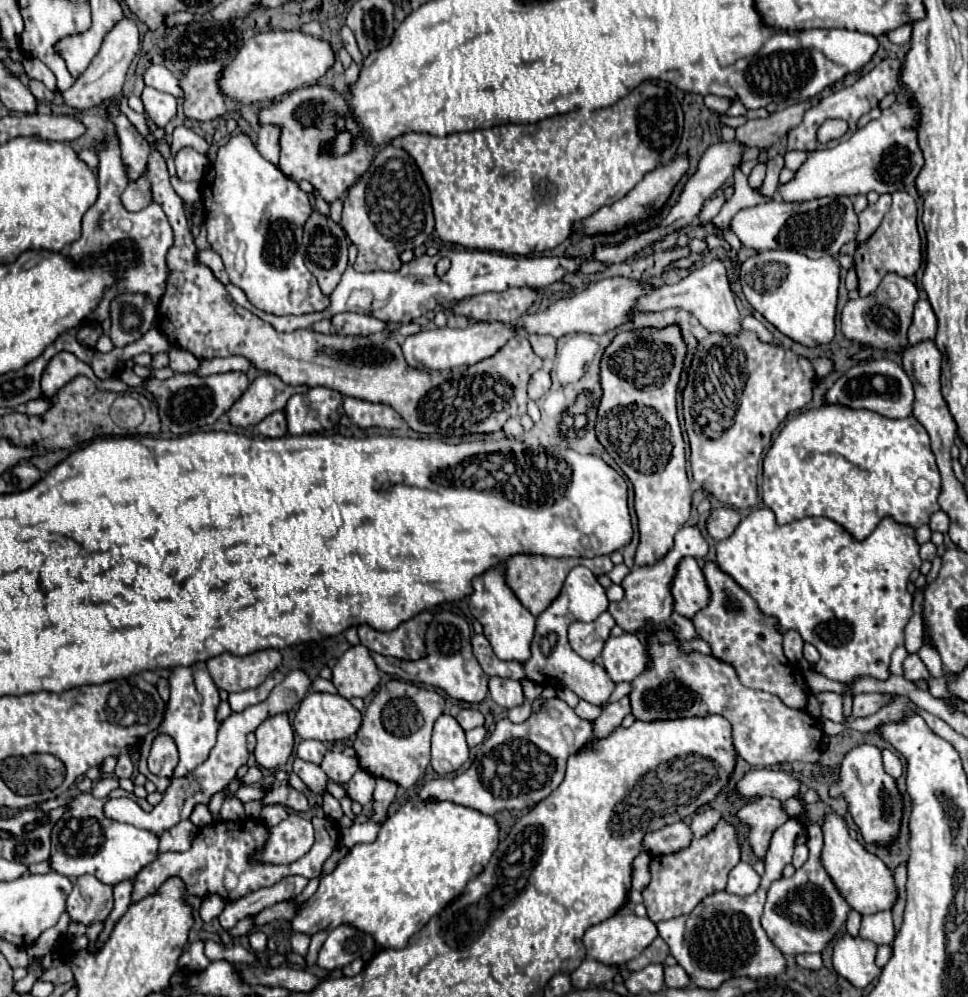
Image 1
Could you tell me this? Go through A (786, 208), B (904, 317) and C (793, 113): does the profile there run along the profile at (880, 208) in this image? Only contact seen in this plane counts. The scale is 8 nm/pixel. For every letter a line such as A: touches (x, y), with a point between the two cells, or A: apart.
A: touches (858, 227)
B: apart
C: apart

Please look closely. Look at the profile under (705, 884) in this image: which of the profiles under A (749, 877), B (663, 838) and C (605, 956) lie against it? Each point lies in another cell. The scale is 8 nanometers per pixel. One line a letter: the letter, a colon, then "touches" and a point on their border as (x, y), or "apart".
A: touches (729, 873)
B: touches (673, 851)
C: touches (651, 919)

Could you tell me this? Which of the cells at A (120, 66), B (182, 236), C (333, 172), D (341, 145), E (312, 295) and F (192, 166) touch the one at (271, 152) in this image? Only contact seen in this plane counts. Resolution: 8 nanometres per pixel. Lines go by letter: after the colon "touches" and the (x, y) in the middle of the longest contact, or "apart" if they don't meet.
A: apart
B: apart
C: touches (278, 140)
D: apart
E: touches (264, 158)
F: apart

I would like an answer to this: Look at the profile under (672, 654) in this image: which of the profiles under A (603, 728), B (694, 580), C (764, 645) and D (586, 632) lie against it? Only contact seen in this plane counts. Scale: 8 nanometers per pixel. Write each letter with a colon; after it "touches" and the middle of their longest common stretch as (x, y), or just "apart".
A: touches (629, 703)
B: touches (674, 578)
C: touches (753, 687)
D: touches (612, 617)

